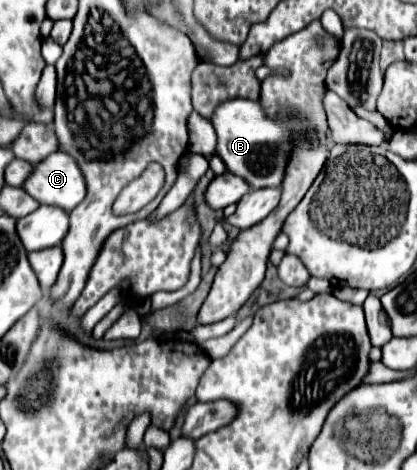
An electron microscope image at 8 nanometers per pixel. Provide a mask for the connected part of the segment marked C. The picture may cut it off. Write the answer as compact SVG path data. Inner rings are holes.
M65 152L49 154L45 162L39 162L21 188L37 198L37 202L61 206L65 212L71 212L87 192L77 162L71 156L65 156Z

